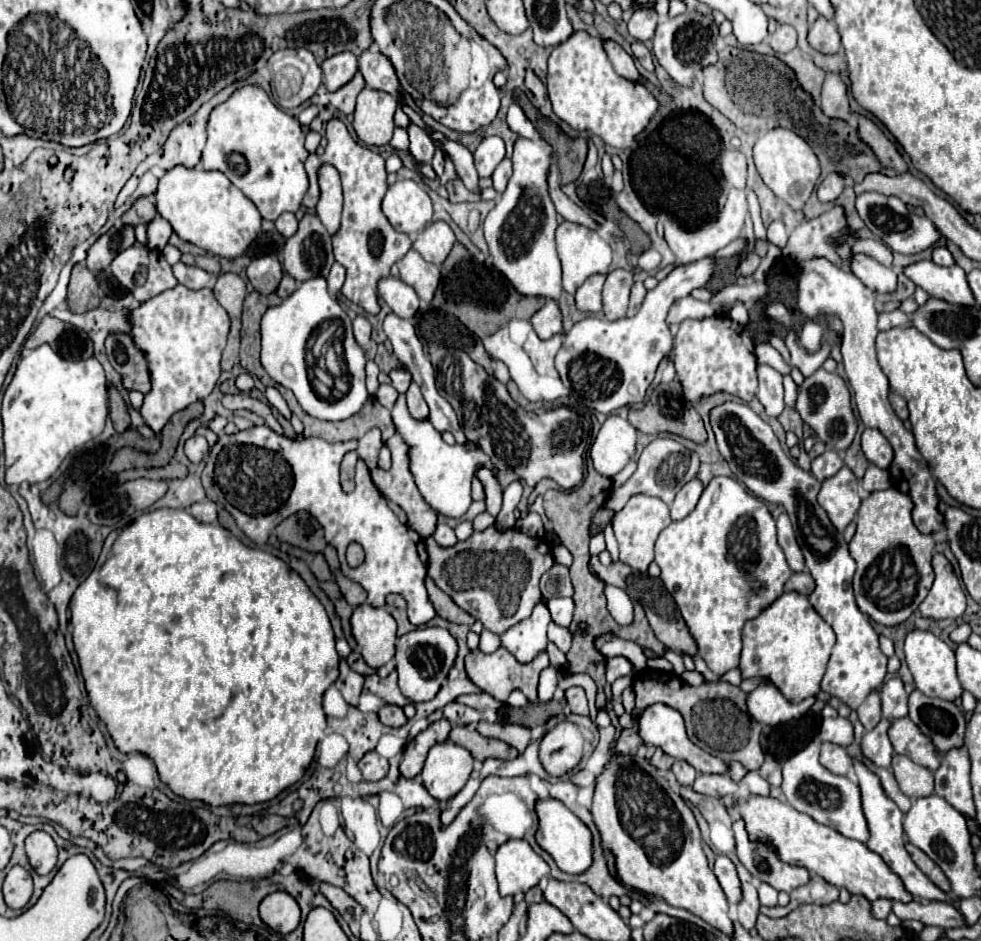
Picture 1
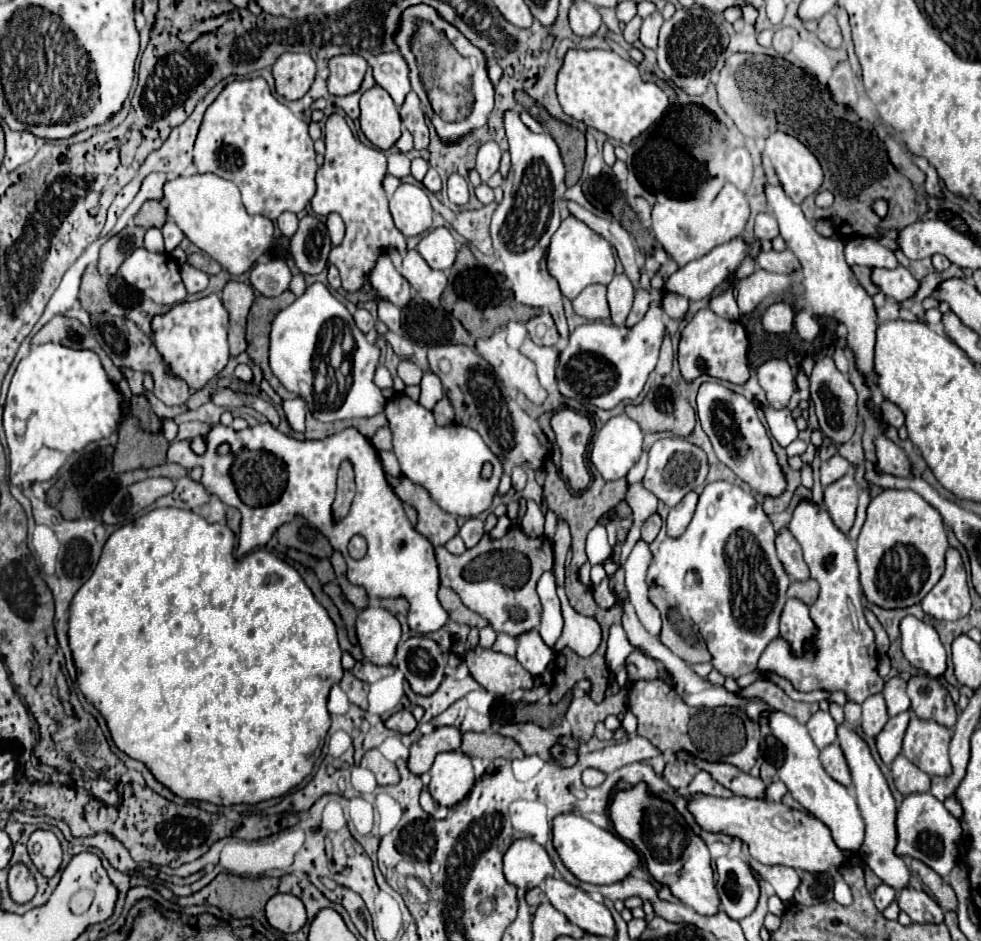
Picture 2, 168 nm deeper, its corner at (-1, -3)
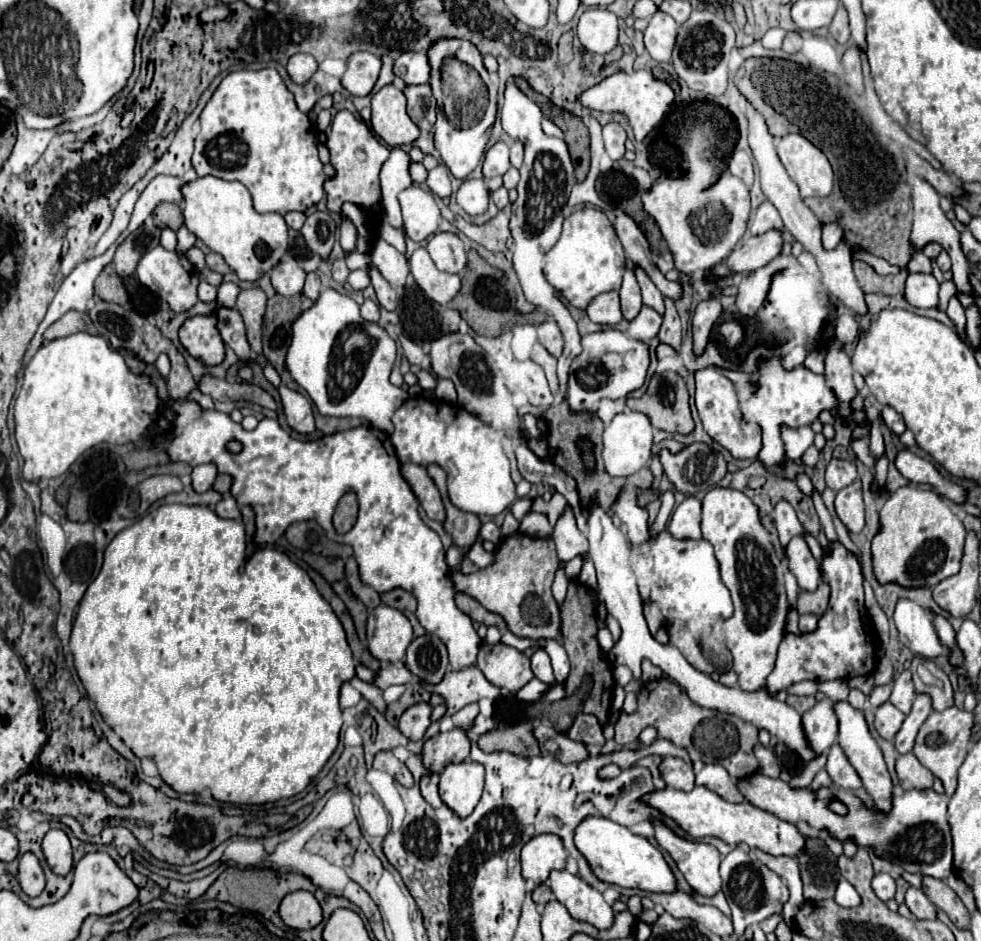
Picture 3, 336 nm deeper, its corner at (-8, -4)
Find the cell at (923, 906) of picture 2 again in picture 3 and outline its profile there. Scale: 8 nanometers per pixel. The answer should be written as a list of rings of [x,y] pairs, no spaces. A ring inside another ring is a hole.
[[[909,888],[907,894],[905,894],[905,904],[907,908],[911,910],[911,914],[915,918],[921,918],[921,920],[933,920],[937,918],[937,910],[935,906],[929,902],[929,898],[917,890],[917,888]]]

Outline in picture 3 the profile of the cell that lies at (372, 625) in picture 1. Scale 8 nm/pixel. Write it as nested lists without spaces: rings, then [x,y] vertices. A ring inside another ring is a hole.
[[[387,604],[371,610],[367,620],[367,642],[371,654],[381,662],[397,662],[405,656],[413,640],[413,628],[407,616]]]

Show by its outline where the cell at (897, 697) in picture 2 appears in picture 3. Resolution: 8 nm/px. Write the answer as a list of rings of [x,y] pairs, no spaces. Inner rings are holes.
[[[903,670],[899,674],[899,678],[893,682],[893,692],[891,692],[891,704],[897,706],[903,714],[907,714],[911,710],[911,704],[915,700],[915,688],[911,682],[911,672]]]

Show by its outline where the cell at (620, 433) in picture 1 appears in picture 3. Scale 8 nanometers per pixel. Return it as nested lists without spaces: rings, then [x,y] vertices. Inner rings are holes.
[[[633,410],[617,414],[603,432],[603,460],[607,472],[611,476],[623,476],[623,478],[639,472],[643,466],[649,464],[651,444],[653,444],[653,426],[645,414]]]

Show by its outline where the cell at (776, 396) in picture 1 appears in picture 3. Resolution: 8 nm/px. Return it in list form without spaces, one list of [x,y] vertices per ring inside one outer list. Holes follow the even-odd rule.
[[[795,346],[795,348],[785,356],[785,368],[795,368],[795,366],[803,364],[805,358],[807,358],[805,346]]]

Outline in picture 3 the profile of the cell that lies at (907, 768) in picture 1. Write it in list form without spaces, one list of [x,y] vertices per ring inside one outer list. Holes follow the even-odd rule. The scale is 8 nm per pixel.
[[[901,754],[897,758],[897,778],[903,790],[911,788],[931,788],[933,786],[933,774],[915,758],[915,754]]]

